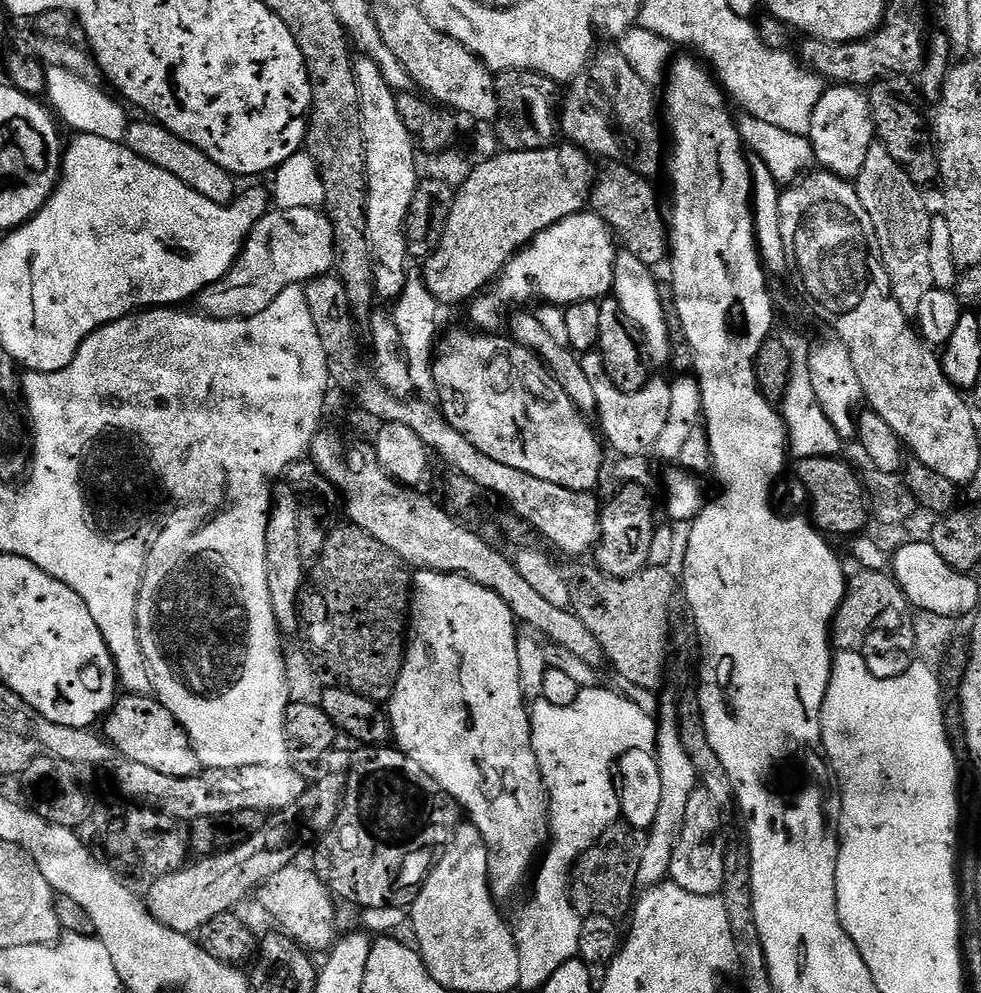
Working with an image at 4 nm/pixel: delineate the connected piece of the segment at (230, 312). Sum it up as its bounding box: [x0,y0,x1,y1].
[199,208,335,320]

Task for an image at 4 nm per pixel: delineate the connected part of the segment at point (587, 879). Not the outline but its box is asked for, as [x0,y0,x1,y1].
[570,822,648,921]

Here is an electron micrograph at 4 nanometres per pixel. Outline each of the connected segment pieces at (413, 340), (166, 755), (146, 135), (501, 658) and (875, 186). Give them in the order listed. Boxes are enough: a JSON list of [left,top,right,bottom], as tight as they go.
[[391,271,442,404],[102,695,201,778],[123,118,238,204],[386,571,550,902],[854,142,933,318]]

